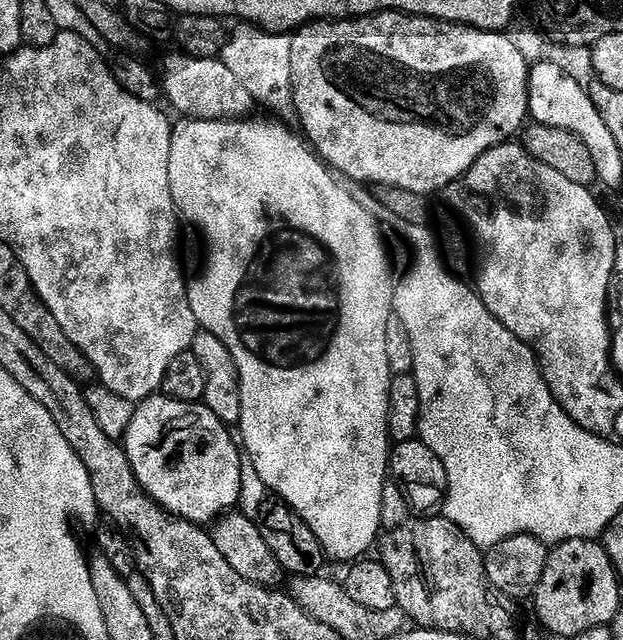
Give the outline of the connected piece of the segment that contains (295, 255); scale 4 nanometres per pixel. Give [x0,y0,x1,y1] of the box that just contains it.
[169,118,396,562]

